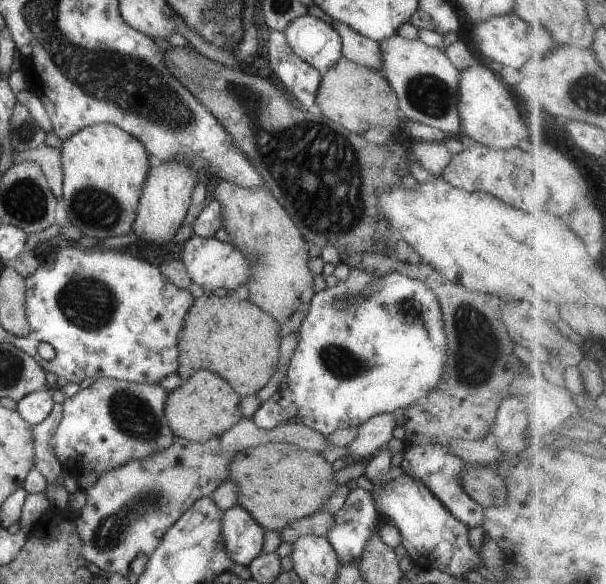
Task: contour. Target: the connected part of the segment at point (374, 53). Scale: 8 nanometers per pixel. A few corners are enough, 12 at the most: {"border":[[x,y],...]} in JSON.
{"border":[[330,20],[340,35],[342,55],[354,63],[382,70],[382,49],[373,39]]}

